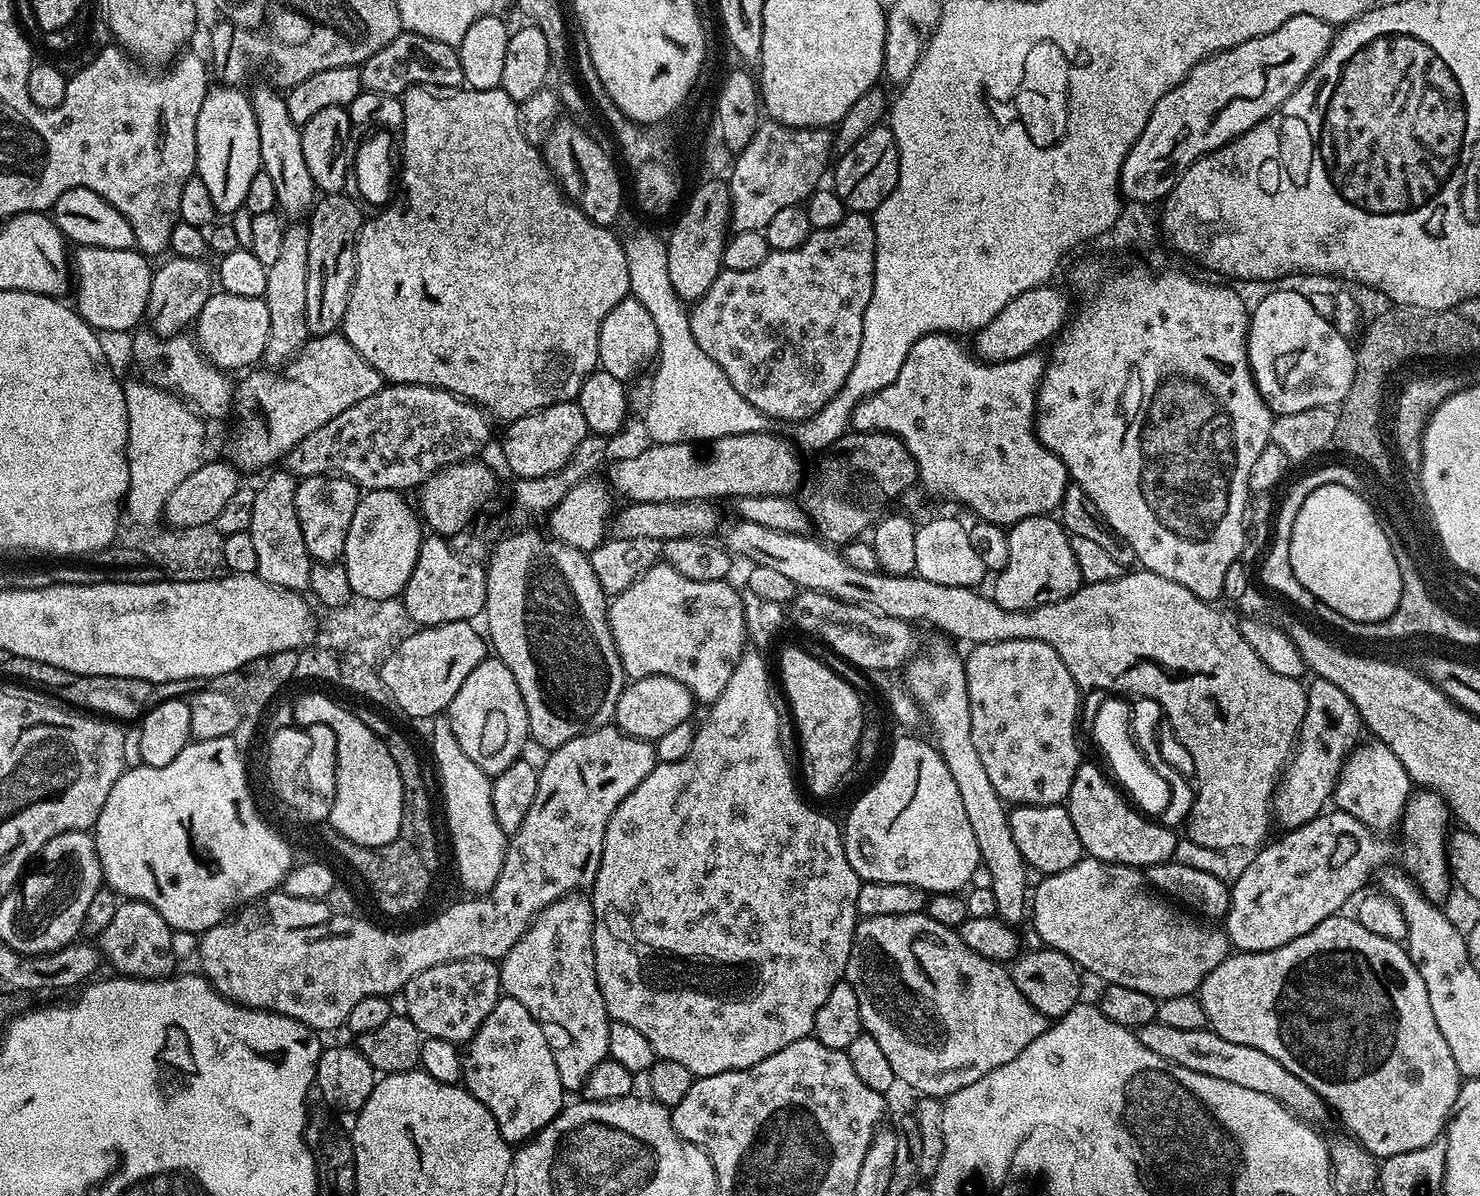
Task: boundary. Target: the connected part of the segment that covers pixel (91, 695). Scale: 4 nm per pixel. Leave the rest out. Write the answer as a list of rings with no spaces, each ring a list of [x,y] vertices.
[[[78,676],[69,681],[69,684],[61,686],[60,693],[58,693],[59,699],[65,705],[113,722],[139,721],[152,705],[159,704],[161,700],[190,698],[195,692],[200,692],[206,687],[205,681],[202,680],[151,684],[138,678],[118,678],[117,676]]]

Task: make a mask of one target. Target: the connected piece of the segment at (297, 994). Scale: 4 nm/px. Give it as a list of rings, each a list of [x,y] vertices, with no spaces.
[[[615,726],[591,728],[578,738],[570,738],[562,746],[547,753],[548,761],[539,765],[538,794],[534,806],[526,814],[526,822],[511,833],[498,882],[490,891],[475,898],[464,898],[437,914],[425,924],[416,924],[405,932],[383,932],[376,924],[356,916],[334,914],[324,900],[294,898],[282,890],[269,892],[235,914],[229,915],[199,937],[200,968],[203,976],[226,999],[243,1008],[277,1012],[302,1022],[317,1034],[343,1029],[357,1002],[367,996],[389,998],[403,993],[404,987],[422,970],[451,960],[486,958],[497,962],[520,940],[538,913],[547,904],[591,889],[602,862],[602,846],[606,826],[618,806],[654,770],[658,763],[657,745],[650,740],[634,738]]]

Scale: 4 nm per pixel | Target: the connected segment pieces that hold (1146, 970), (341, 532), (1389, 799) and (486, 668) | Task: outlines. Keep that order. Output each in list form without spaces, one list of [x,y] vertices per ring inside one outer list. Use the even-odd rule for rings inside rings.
[[[1085,855],[1083,860],[1070,866],[1070,870],[1044,876],[1041,881],[1030,892],[1030,924],[1032,920],[1040,935],[1039,943],[1066,954],[1085,973],[1093,972],[1100,982],[1142,990],[1142,994],[1150,994],[1157,1001],[1171,996],[1190,996],[1199,989],[1206,974],[1230,954],[1227,935],[1219,927],[1209,926],[1177,910],[1163,895],[1154,894],[1145,873],[1139,868],[1108,864]]]
[[[340,475],[306,477],[296,486],[296,509],[302,526],[302,538],[306,538],[306,550],[313,561],[331,564],[339,561],[346,546],[346,532],[354,508],[358,506],[362,492],[357,484]]]
[[[1375,738],[1369,741],[1369,744],[1361,743],[1355,755],[1345,763],[1336,780],[1334,804],[1339,811],[1358,818],[1358,822],[1365,824],[1370,831],[1385,834],[1391,828],[1401,827],[1404,807],[1414,791],[1414,785],[1406,774],[1406,766],[1398,762],[1398,754],[1394,754],[1390,746]]]
[[[486,658],[474,666],[470,678],[462,682],[462,690],[454,694],[446,718],[466,758],[470,758],[470,762],[474,762],[474,766],[478,766],[490,778],[502,774],[506,766],[521,759],[523,752],[520,751],[524,743],[530,740],[528,715],[518,682],[514,682],[514,674],[510,674],[506,665],[495,658]]]

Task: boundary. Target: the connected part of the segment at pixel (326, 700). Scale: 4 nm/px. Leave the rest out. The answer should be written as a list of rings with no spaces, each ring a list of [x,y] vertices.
[[[308,692],[296,700],[291,718],[297,725],[321,724],[332,731],[331,739],[336,747],[336,790],[331,797],[331,831],[342,834],[350,842],[377,848],[401,839],[402,833],[402,778],[390,750],[366,727],[350,707],[343,708],[336,700],[320,692]]]

